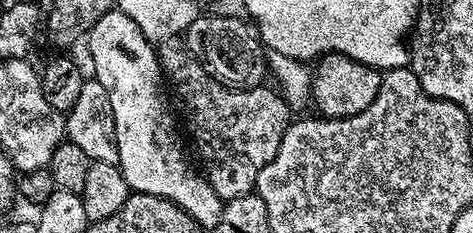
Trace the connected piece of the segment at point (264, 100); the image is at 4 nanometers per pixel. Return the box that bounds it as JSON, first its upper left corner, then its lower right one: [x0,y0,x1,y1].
[157,38,293,201]

